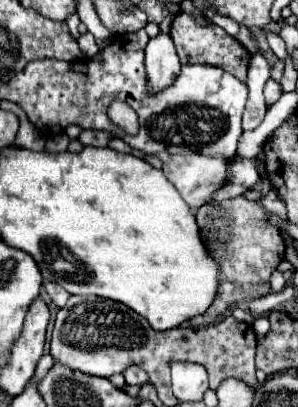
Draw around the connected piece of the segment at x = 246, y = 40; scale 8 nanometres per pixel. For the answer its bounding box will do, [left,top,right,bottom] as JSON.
[235,25,257,56]

